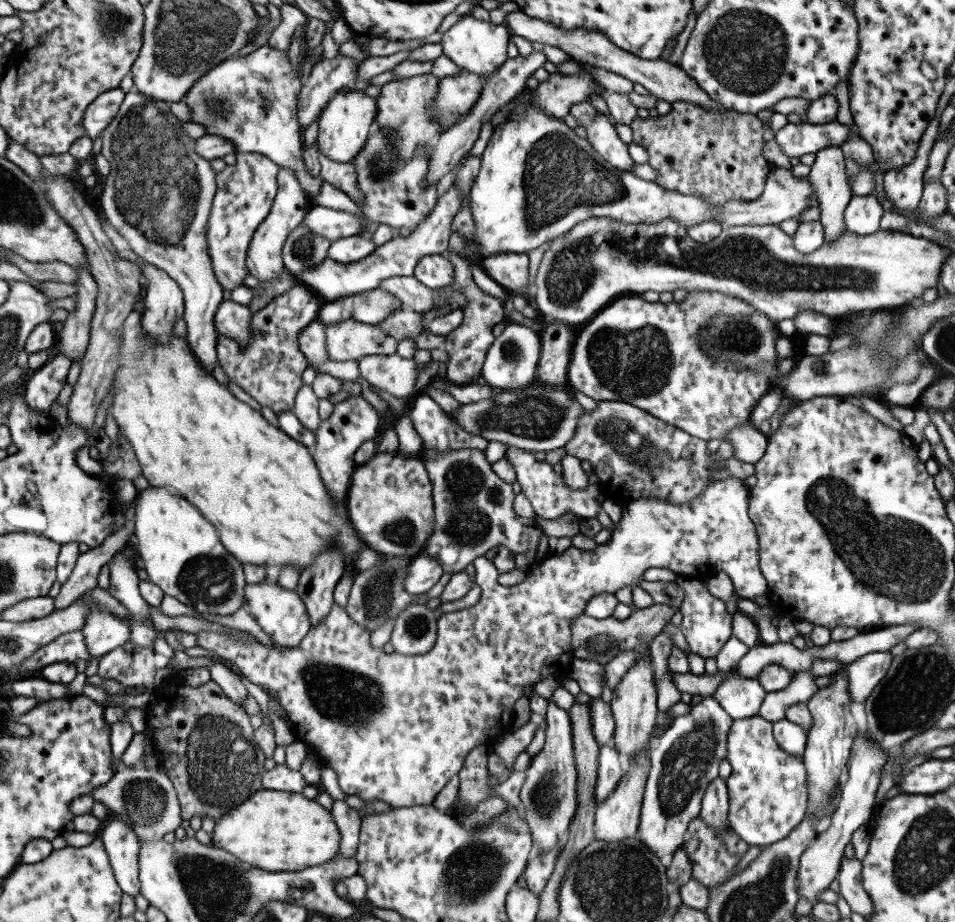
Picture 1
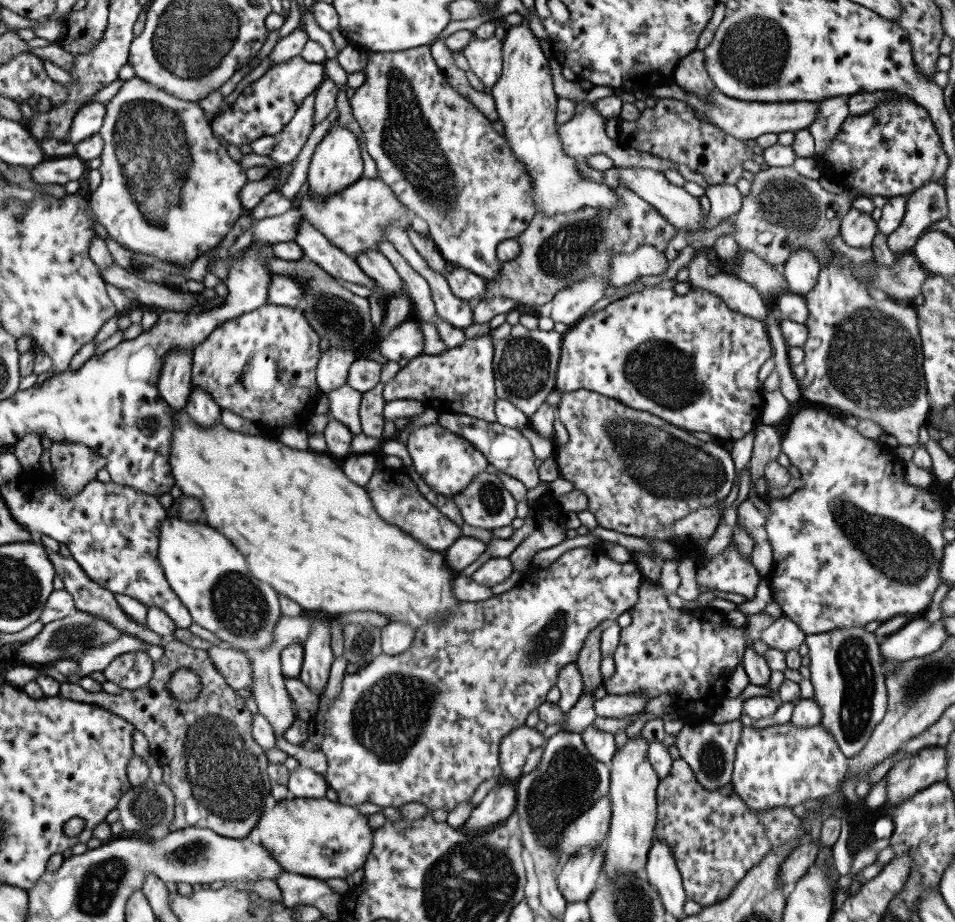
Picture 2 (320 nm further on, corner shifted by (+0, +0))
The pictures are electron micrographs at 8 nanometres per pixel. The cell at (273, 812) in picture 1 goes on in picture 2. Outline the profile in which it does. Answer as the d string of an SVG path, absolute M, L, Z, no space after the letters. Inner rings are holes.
M327 797L283 799L261 814L257 825L249 832L255 844L261 844L285 872L310 878L346 879L357 869L362 869L371 851L372 828L367 817L357 809Z

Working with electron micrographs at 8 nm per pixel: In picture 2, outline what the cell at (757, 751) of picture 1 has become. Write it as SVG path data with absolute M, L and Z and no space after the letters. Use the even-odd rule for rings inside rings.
M789 721L759 729L749 725L742 725L742 731L734 750L730 783L733 790L743 800L749 812L771 810L771 808L789 808L799 810L803 801L809 798L824 798L840 788L840 782L848 767L848 758L843 756L837 743L827 729L817 723L812 727L796 727Z

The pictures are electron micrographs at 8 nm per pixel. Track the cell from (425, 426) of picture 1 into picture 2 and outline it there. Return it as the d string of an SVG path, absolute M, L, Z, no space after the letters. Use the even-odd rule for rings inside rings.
M438 424L413 429L407 437L406 450L413 463L413 470L435 494L444 497L461 492L477 474L485 471L487 460L471 444Z

